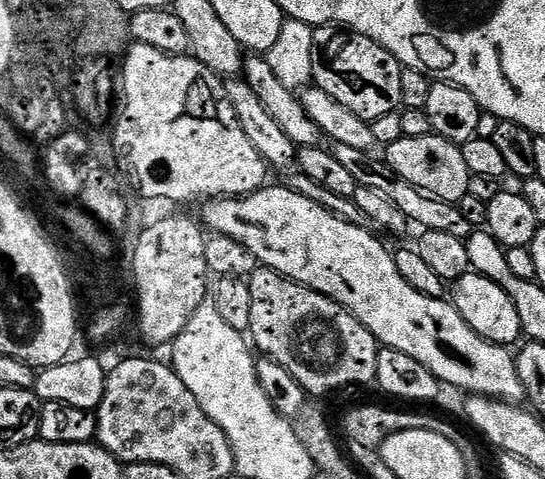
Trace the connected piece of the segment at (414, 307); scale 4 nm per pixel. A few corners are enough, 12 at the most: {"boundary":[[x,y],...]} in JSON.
{"boundary":[[293,187],[211,199],[211,233],[331,296],[443,385],[526,396],[511,349],[412,290],[369,227]]}

